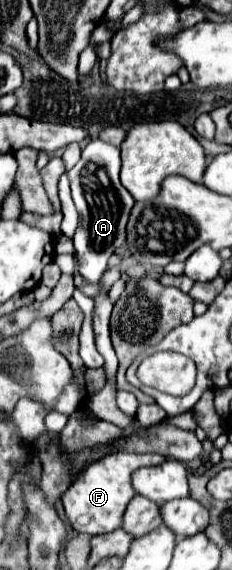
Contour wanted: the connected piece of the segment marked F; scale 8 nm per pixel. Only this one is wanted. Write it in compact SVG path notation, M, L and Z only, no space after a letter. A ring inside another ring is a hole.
M111 452L95 462L89 462L75 478L75 482L69 486L69 490L63 494L63 506L67 512L67 518L71 520L71 526L75 532L87 532L91 536L95 534L107 534L123 526L123 514L129 504L129 500L135 496L131 486L131 474L141 466L157 466L165 458L161 454L137 454L137 452Z

